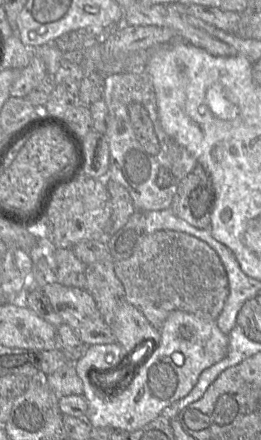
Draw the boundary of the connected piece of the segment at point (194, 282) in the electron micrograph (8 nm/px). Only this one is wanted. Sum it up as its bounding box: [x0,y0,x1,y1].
[114,230,229,328]

